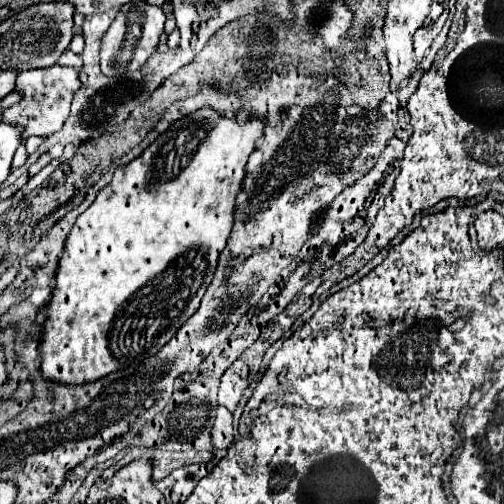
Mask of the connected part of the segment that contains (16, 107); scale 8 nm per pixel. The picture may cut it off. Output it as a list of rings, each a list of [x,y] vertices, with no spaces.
[[[59,64],[43,70],[19,72],[15,92],[19,92],[23,98],[3,112],[3,122],[13,122],[13,126],[21,126],[21,130],[25,130],[25,136],[49,136],[63,128],[69,116],[73,94],[79,86],[81,82],[77,70],[63,68]]]

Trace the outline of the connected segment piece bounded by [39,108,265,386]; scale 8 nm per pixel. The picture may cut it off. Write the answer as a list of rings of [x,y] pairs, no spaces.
[[[201,108],[201,110],[193,112],[191,116],[185,116],[183,120],[175,122],[139,158],[125,164],[123,170],[117,170],[117,176],[113,176],[113,180],[105,188],[99,190],[95,202],[83,214],[77,216],[77,222],[73,224],[71,232],[67,234],[65,248],[59,256],[55,288],[53,288],[53,296],[47,304],[47,318],[43,324],[43,338],[39,344],[41,374],[45,380],[77,386],[77,384],[85,384],[85,382],[95,382],[95,380],[99,380],[111,372],[123,370],[135,362],[143,362],[145,358],[157,354],[173,338],[173,334],[183,326],[183,322],[197,312],[197,308],[199,308],[197,300],[203,298],[207,286],[211,284],[219,254],[223,252],[225,242],[229,238],[229,232],[233,226],[235,200],[237,200],[237,194],[241,192],[241,182],[245,178],[245,164],[247,164],[249,154],[255,148],[255,140],[261,136],[263,128],[265,128],[263,120],[257,120],[257,118],[247,118],[245,124],[237,124],[235,118],[225,118],[211,108]]]

